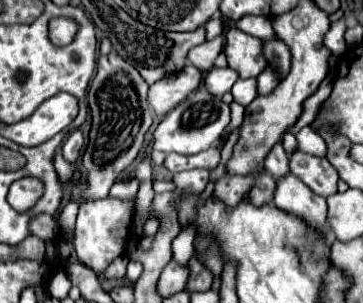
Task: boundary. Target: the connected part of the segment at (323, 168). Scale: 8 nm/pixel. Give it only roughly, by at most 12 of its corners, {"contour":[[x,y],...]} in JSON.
{"contour":[[294,152],[290,170],[320,196],[336,192],[326,158]]}

